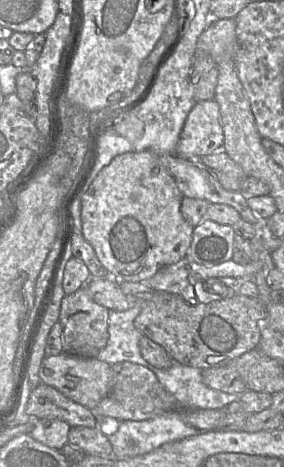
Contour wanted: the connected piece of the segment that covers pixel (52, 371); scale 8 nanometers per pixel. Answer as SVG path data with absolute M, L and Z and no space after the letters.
M67 352L46 356L42 360L39 377L42 383L54 387L67 398L89 409L94 409L114 384L114 372L110 364L95 357L85 358Z

